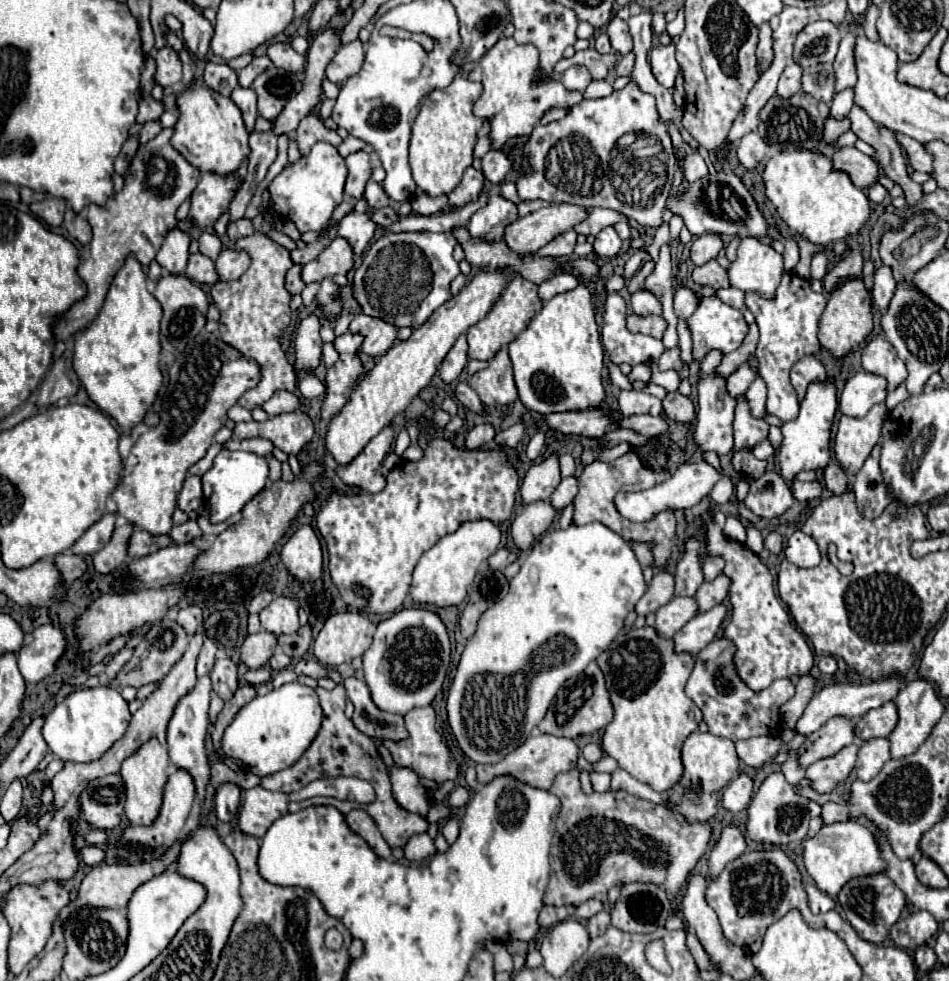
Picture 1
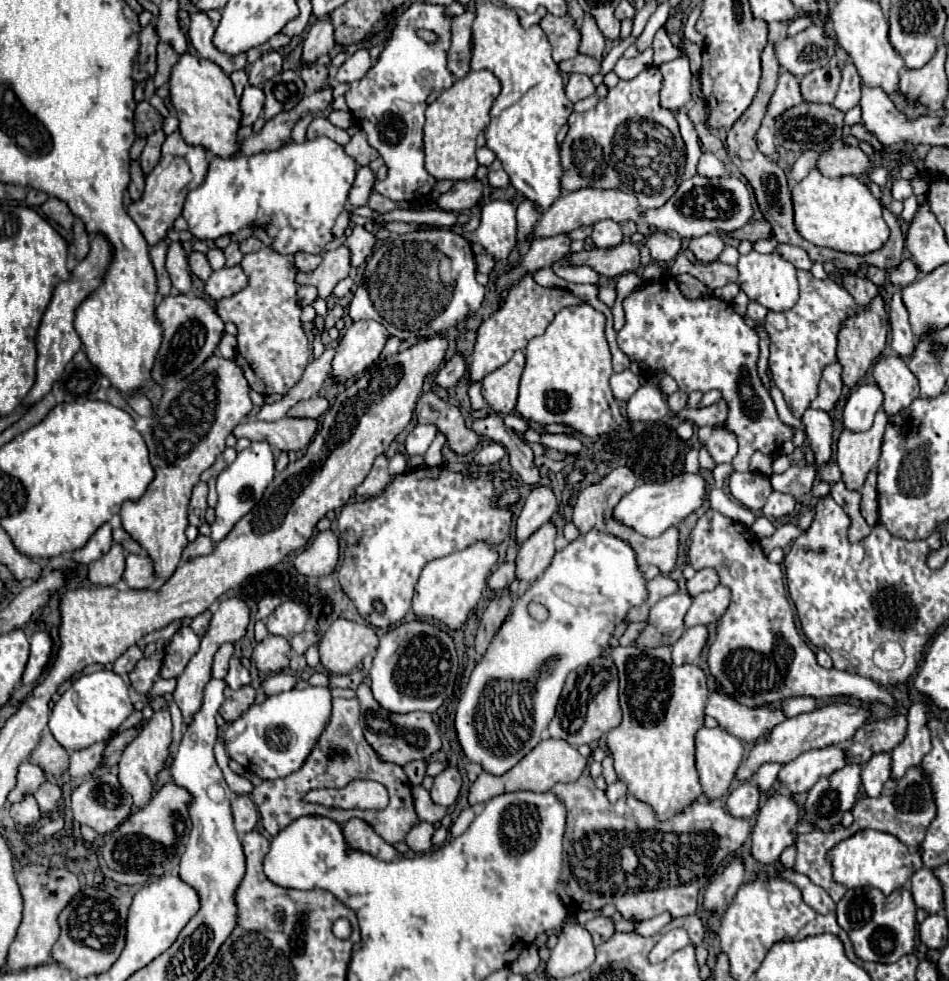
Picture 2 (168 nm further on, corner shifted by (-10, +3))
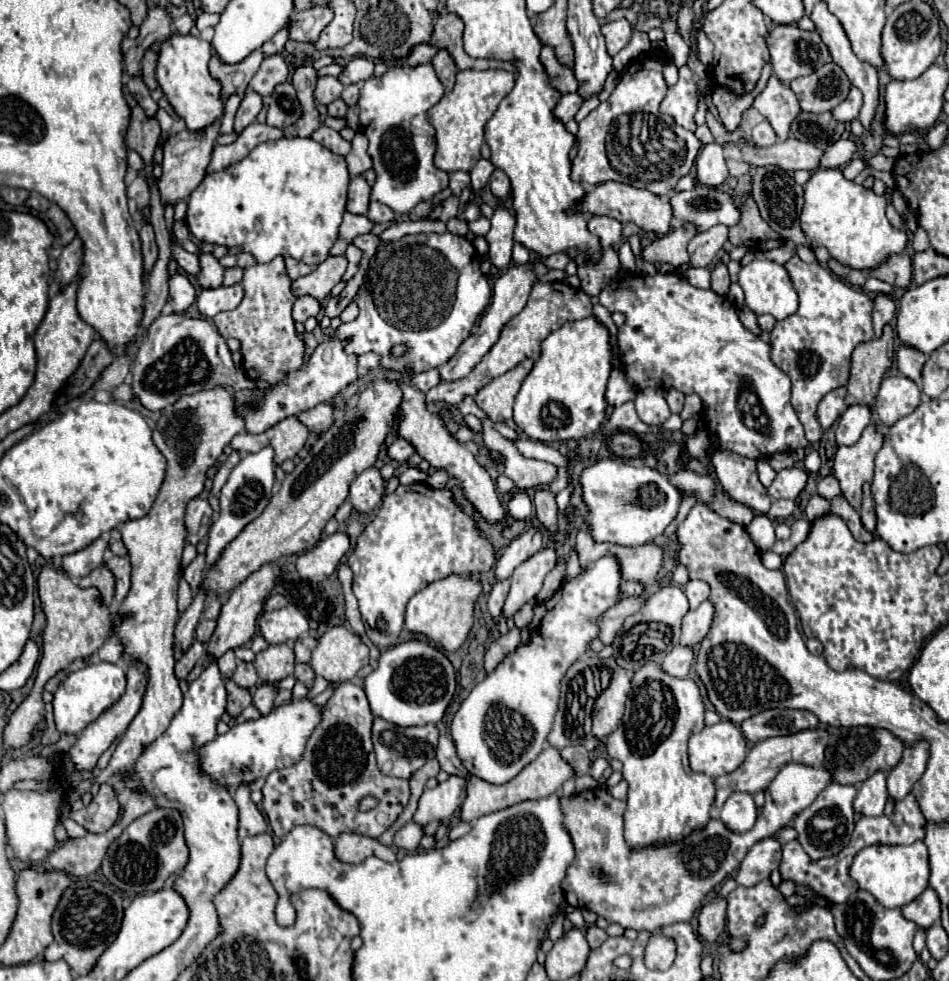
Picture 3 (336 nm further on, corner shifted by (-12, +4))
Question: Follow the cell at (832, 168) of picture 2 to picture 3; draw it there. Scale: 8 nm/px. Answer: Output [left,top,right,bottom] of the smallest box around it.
[741,138,823,172]

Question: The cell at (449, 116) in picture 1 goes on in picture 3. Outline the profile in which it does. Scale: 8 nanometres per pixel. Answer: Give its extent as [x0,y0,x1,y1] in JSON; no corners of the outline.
[427,70,515,174]

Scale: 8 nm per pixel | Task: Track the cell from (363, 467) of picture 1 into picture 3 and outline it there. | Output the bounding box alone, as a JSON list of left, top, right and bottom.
[349,466,385,512]

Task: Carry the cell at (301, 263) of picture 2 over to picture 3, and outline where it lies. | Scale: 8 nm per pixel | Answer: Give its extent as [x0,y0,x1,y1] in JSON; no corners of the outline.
[285,258,313,280]

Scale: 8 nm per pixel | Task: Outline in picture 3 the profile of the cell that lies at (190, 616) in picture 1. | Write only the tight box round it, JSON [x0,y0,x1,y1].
[195,620,215,642]

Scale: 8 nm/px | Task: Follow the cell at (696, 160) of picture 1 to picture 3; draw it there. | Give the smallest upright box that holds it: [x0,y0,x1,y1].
[697,144,729,186]

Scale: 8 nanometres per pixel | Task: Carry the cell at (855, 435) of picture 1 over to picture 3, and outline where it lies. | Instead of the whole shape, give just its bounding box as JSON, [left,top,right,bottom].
[833,420,883,508]

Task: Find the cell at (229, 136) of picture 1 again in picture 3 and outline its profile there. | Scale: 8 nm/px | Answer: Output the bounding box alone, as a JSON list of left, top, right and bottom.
[157,34,225,132]

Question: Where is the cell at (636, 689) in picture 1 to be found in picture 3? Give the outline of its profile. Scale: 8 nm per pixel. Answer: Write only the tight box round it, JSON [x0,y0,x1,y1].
[605,662,715,848]

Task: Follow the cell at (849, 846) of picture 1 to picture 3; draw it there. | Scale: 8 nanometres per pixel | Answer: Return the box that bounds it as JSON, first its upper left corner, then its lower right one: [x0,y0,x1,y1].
[849,840,929,908]

